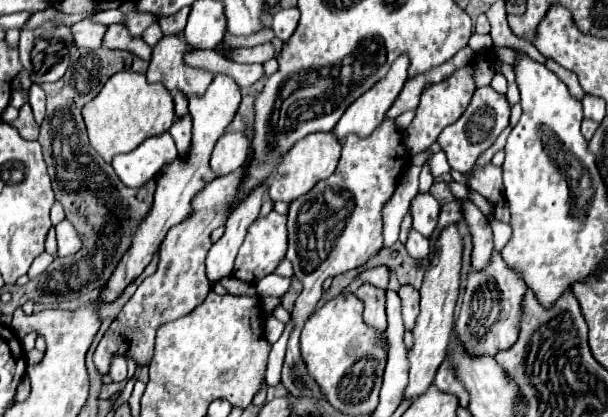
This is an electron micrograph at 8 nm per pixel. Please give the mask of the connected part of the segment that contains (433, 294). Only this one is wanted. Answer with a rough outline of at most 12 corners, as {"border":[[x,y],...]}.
{"border":[[448,225],[420,287],[402,399],[418,399],[446,357],[462,239]]}

